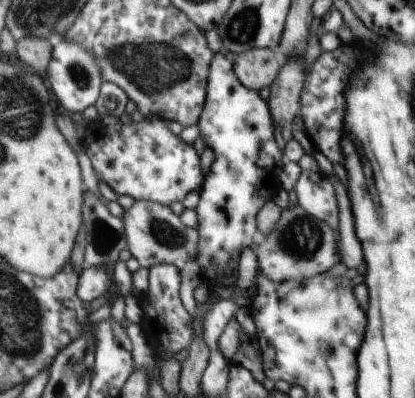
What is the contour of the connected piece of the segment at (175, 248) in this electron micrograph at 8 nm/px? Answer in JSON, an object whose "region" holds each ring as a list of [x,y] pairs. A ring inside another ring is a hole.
{"region":[[[134,200],[133,205],[123,213],[128,250],[140,268],[152,268],[159,264],[173,264],[185,268],[185,262],[193,261],[197,254],[199,234],[195,228],[187,228],[180,216],[169,206],[151,200]]]}

